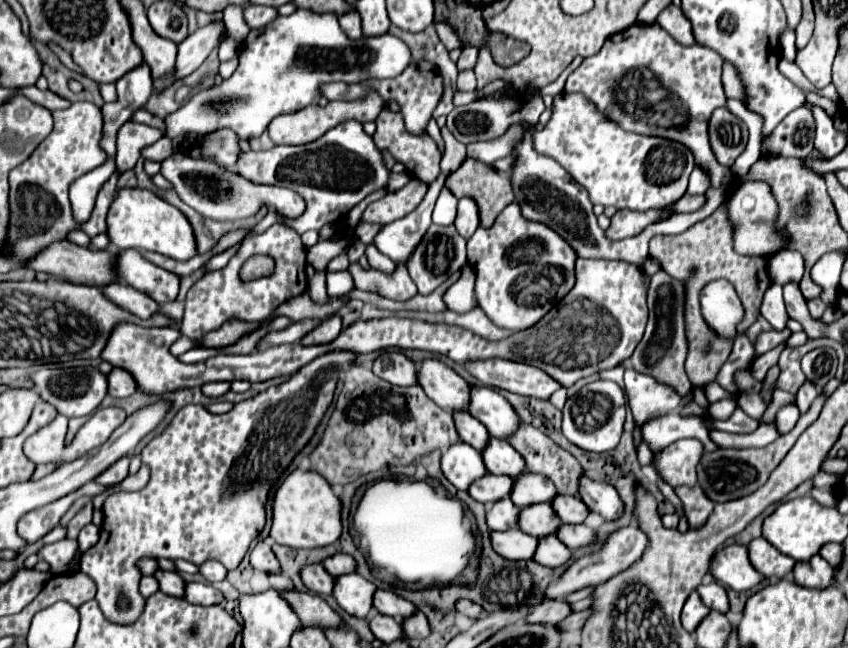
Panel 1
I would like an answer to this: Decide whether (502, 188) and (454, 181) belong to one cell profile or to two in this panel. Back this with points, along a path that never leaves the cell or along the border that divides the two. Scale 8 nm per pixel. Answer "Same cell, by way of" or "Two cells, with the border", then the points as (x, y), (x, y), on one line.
Same cell, by way of (477, 177)

